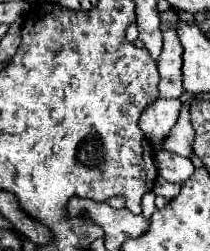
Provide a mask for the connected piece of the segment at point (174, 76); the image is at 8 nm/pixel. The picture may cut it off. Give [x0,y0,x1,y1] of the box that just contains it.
[158,23,184,99]

